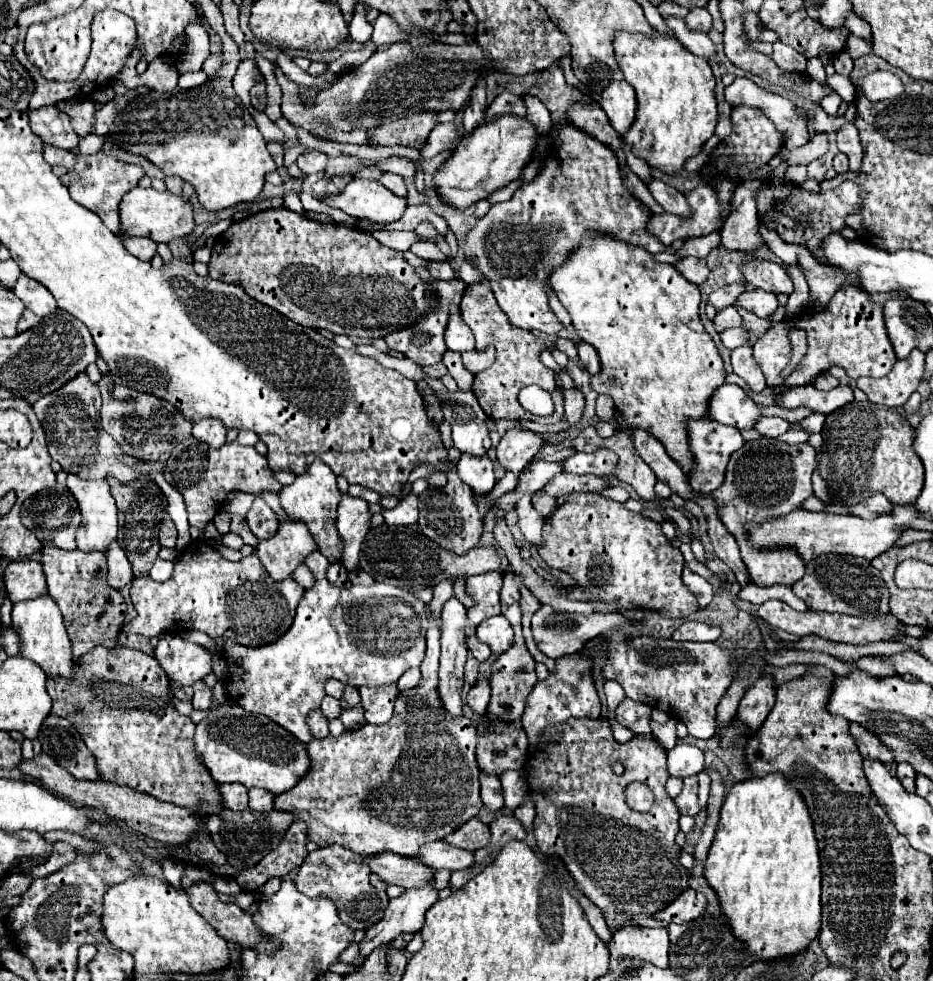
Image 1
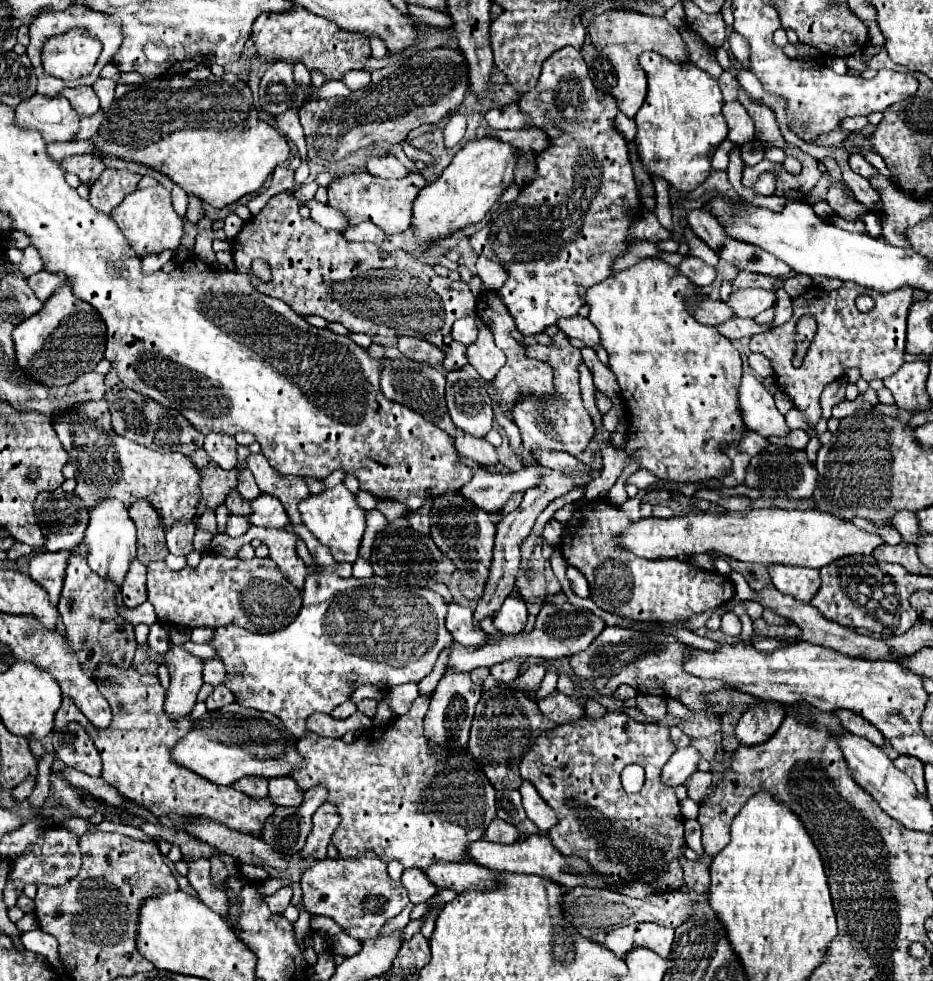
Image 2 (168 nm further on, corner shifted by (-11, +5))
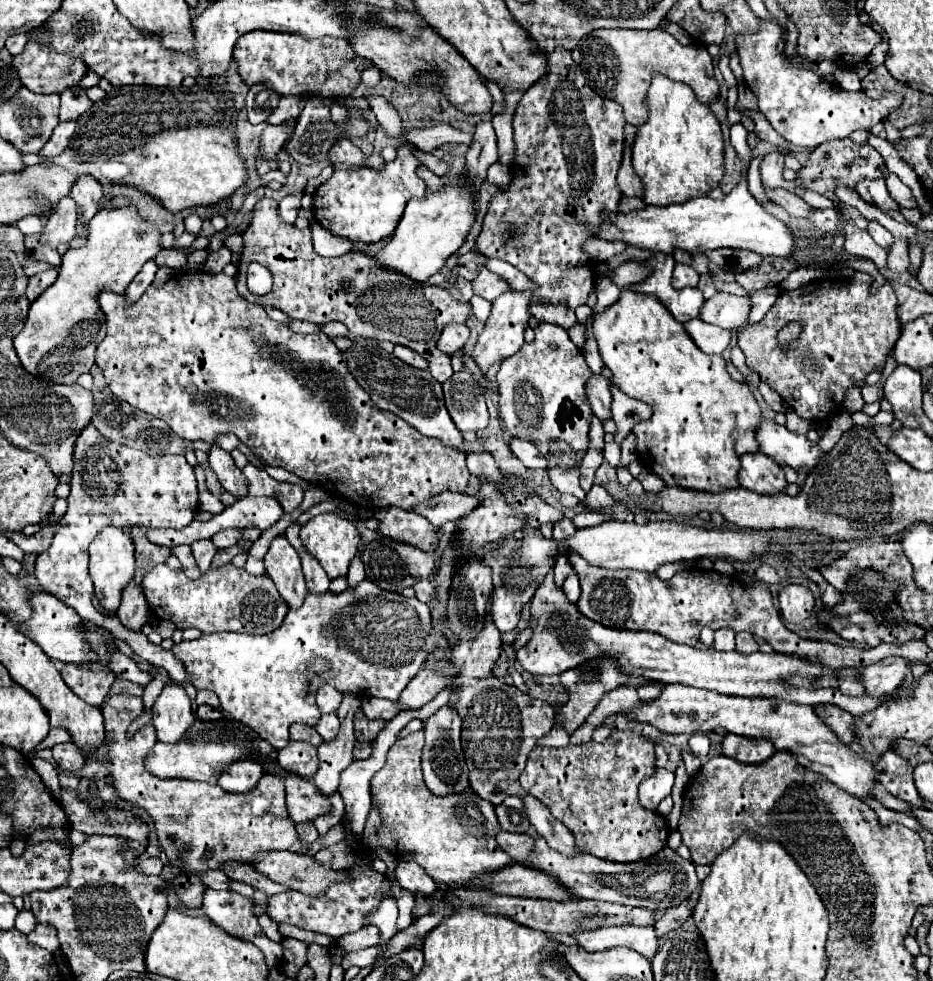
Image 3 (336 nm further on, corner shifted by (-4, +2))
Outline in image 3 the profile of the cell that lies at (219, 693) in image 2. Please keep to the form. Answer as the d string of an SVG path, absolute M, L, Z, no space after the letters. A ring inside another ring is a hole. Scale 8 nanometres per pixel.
M201 705L201 707L197 707L197 717L203 721L219 721L221 713L209 705Z

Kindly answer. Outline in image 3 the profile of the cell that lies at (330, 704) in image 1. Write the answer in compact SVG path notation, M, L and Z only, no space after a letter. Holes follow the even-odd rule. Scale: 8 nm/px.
M329 713L329 715L323 715L317 723L317 733L325 739L325 741L331 741L333 737L337 737L337 729L339 729L339 717L335 713Z

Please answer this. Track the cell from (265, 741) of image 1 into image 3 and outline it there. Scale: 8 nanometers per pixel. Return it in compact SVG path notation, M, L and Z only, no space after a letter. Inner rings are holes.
M195 721L189 733L179 743L155 743L155 747L149 751L145 759L145 767L149 773L161 777L161 779L191 779L191 781L205 781L205 783L217 783L221 769L227 763L251 759L251 761L267 761L275 757L275 749L261 739L257 733L253 733L243 723L227 723L221 721Z

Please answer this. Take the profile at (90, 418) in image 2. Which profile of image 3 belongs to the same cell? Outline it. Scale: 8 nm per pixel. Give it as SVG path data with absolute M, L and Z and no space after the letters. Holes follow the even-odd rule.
M89 425L77 439L75 445L75 469L71 481L71 495L67 497L67 513L57 525L57 533L45 551L49 559L39 555L35 563L35 577L41 587L61 599L65 605L73 607L81 619L91 619L99 627L109 629L115 637L127 641L137 655L145 661L163 667L175 681L189 681L183 665L175 659L173 653L161 649L161 645L149 643L147 635L131 633L121 625L115 617L105 617L97 613L91 603L93 583L87 573L87 547L93 537L105 527L153 527L153 529L183 529L195 519L197 513L197 481L193 475L193 467L185 461L183 455L163 455L151 457L137 449L117 445L101 437L101 433Z

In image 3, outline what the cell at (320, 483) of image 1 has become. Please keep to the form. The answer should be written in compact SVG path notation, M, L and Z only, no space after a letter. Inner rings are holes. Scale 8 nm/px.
M325 513L321 517L313 517L307 525L301 527L301 541L303 541L303 547L307 549L307 553L311 553L321 563L321 567L325 569L329 579L337 579L337 577L347 575L349 563L357 555L359 531L355 529L355 525L351 521L341 519L335 513Z

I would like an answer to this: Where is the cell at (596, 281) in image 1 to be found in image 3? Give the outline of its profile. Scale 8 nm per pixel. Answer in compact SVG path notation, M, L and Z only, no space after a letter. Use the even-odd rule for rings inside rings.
M629 287L621 291L615 305L595 315L593 333L605 367L613 373L611 383L627 397L643 401L653 409L651 419L637 423L633 429L637 435L637 455L643 467L657 473L669 487L699 489L705 493L721 493L731 487L737 489L737 473L741 469L739 457L759 451L753 429L757 429L757 421L761 421L763 415L751 389L733 381L725 371L725 359L721 355L705 355L685 333L683 325L677 323L653 295L641 295Z

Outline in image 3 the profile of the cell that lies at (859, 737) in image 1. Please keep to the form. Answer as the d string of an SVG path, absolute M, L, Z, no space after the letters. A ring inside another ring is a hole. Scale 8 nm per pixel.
M817 705L817 709L813 709L823 721L825 725L829 725L829 729L833 729L833 733L837 733L837 739L845 745L855 741L853 735L853 715L845 713L843 709L837 709L837 705Z

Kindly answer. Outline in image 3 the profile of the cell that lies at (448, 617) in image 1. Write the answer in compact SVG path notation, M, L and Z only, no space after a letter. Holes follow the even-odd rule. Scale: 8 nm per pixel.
M449 705L441 707L435 715L431 715L431 717L425 721L423 733L425 733L423 775L425 775L425 783L427 783L429 791L435 793L435 795L449 795L449 793L469 791L469 787L471 787L471 785L469 785L469 771L467 771L465 757L463 757L461 741L459 741L461 719L459 719L457 711L451 709Z

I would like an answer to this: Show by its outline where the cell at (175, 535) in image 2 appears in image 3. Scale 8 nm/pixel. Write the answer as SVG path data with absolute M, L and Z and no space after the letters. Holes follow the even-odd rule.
M179 545L179 547L173 547L173 549L171 549L171 553L179 557L179 561L183 563L183 569L187 569L187 567L195 567L195 565L197 565L189 545Z

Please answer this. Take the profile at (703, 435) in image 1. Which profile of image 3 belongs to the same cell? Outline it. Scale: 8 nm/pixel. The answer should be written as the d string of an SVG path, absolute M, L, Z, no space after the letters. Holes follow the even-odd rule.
M747 453L741 457L739 483L759 495L783 495L787 479L783 469L763 453Z

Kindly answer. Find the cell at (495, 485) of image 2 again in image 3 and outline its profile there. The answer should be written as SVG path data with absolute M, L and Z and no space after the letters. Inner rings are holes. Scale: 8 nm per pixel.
M445 491L441 495L431 497L429 501L413 507L415 513L427 517L435 527L445 525L445 521L457 521L465 513L473 511L479 505L479 499L475 495L465 495L465 493L451 493Z

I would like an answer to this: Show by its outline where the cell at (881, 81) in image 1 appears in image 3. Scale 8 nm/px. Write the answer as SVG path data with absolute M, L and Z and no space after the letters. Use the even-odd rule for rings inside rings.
M761 21L759 33L737 35L737 53L743 69L743 79L759 99L759 111L767 117L771 127L789 143L805 149L815 149L821 143L845 139L855 129L871 129L875 123L883 121L883 117L887 117L901 105L903 99L895 93L885 93L879 99L871 99L863 91L849 93L807 69L785 65L783 57L777 53L779 39L779 25L771 21Z

